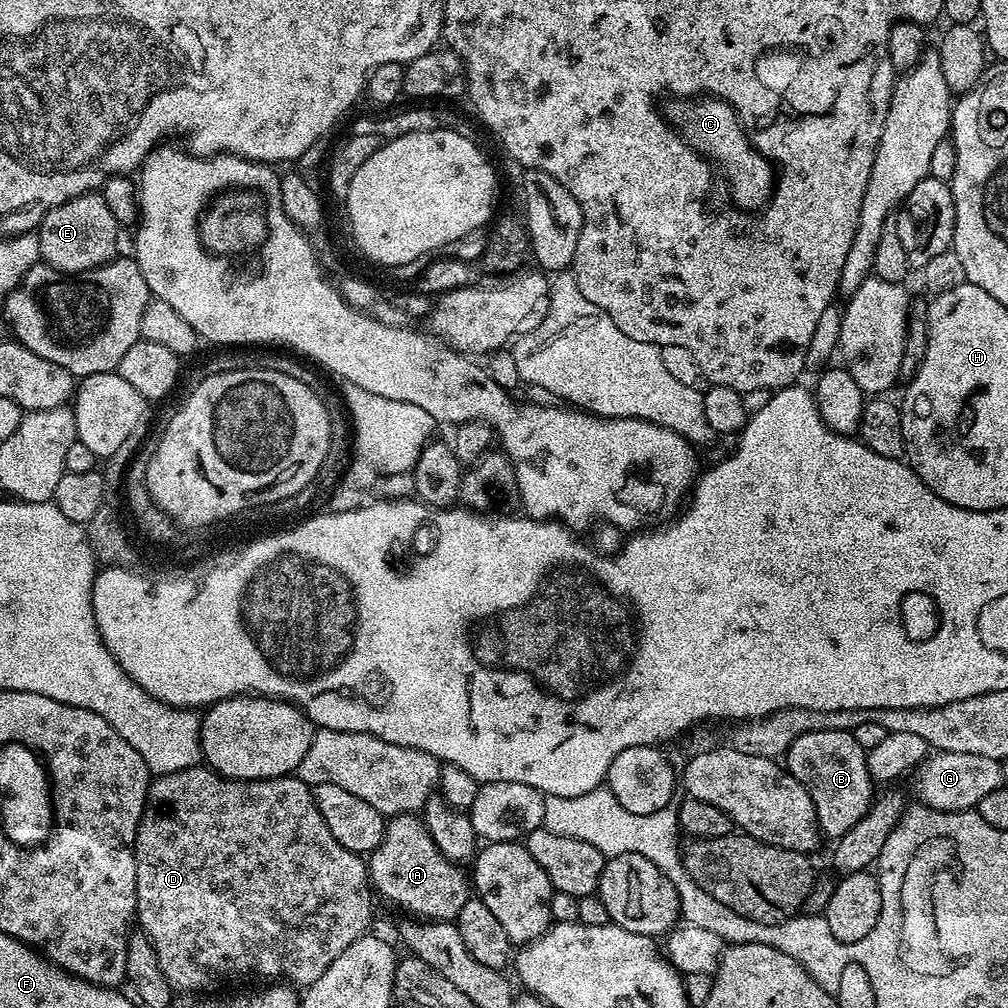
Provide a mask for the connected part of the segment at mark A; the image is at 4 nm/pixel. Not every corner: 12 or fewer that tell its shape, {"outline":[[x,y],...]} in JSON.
{"outline":[[419,815],[391,817],[371,887],[413,917],[452,922],[465,869]]}

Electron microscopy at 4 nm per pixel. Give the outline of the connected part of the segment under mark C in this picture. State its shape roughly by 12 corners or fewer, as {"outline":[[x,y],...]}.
{"outline":[[676,98],[666,116],[724,175],[737,209],[763,209],[774,165],[732,105]]}

